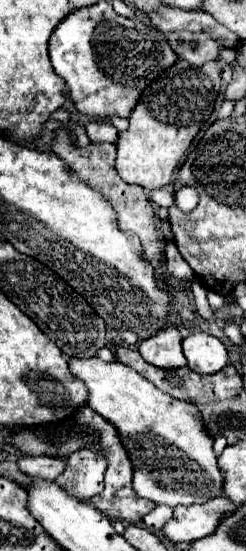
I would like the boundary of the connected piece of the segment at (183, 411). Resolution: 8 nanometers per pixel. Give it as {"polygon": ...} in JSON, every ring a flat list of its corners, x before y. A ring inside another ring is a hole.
{"polygon":[[71,358,69,368,79,380,87,384,89,406,117,428,117,434,121,436,121,444,123,448,127,448,127,454,133,464,133,490,141,498,175,508,179,504,183,506,205,504,211,498,223,496,223,476,217,466,217,456,213,452,213,438,205,430,201,414,191,402,181,402,177,398,163,394,149,380,145,380,141,374,137,374,131,366,123,362,109,364,99,358,89,358,89,360]]}

